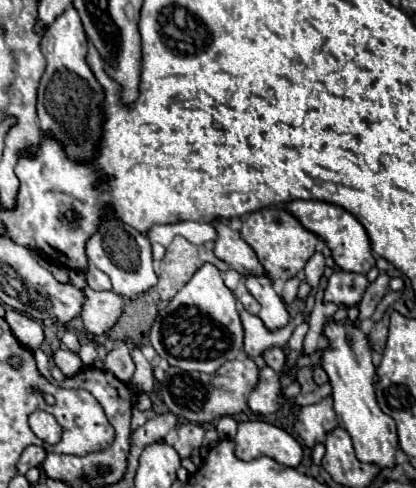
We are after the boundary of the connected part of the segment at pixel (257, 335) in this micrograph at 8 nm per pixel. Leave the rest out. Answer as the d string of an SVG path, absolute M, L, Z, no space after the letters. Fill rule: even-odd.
M240 308L240 320L244 326L244 350L248 356L260 356L264 350L272 348L272 346L286 346L290 334L305 319L305 314L299 312L291 321L278 330L268 330L264 326L264 322L250 314L244 312L244 308Z

